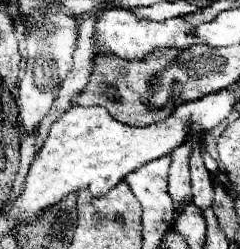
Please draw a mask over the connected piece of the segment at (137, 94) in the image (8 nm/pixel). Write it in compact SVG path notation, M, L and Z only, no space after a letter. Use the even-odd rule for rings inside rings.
M178 49L154 51L144 61L126 61L126 59L120 59L116 55L98 55L94 61L94 71L90 75L90 81L82 89L82 93L78 95L78 105L82 105L82 107L90 107L90 105L106 107L114 119L118 119L126 125L134 125L134 127L160 123L174 111L174 107L170 103L166 103L160 109L148 107L148 99L152 97L156 73L162 71L164 67L170 67L172 63L176 63L176 57L178 57Z

